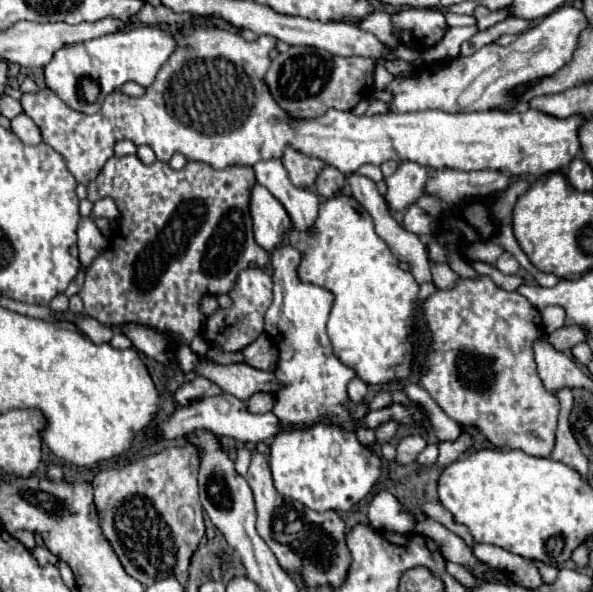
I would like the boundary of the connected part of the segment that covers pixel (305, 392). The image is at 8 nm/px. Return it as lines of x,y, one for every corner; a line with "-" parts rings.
289,245
277,247
271,253
271,265
273,301
265,313
265,333
279,351
275,373
277,381
281,381
281,393
275,397
273,413
281,421
281,433
311,427
325,421
325,417
333,417
333,425
337,425
337,421
345,421
345,417
351,415
347,385
357,373
333,353
325,331
335,297
329,289
299,279
297,269
301,265
301,253
297,249

